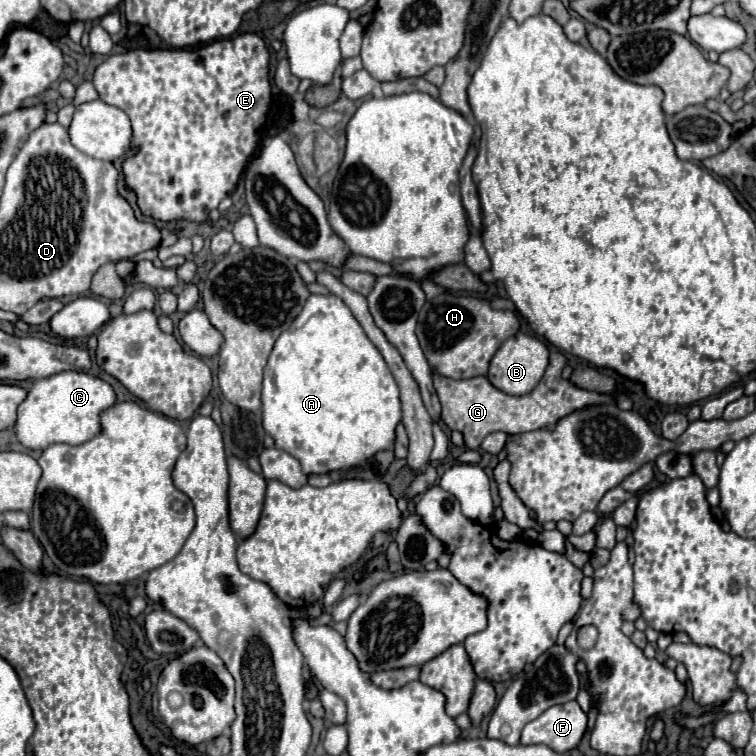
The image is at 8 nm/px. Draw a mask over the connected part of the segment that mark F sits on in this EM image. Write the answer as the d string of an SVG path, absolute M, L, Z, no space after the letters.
M576 700L556 704L542 712L536 720L528 722L522 730L520 744L546 744L556 752L574 750L588 728L588 714Z

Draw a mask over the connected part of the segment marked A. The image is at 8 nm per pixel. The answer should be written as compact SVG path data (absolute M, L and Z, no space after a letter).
M312 294L292 326L278 336L264 370L262 420L276 448L300 460L306 476L350 470L374 454L392 448L396 426L402 420L400 388L396 388L396 380L388 372L380 350L368 340L350 308L338 296Z

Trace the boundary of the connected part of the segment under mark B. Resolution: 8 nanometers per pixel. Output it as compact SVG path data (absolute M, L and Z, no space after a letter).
M516 332L514 336L510 336L494 354L494 358L490 360L490 368L486 378L502 392L512 394L512 396L522 396L528 394L542 378L544 370L548 364L548 348L542 340L528 336L524 332Z

